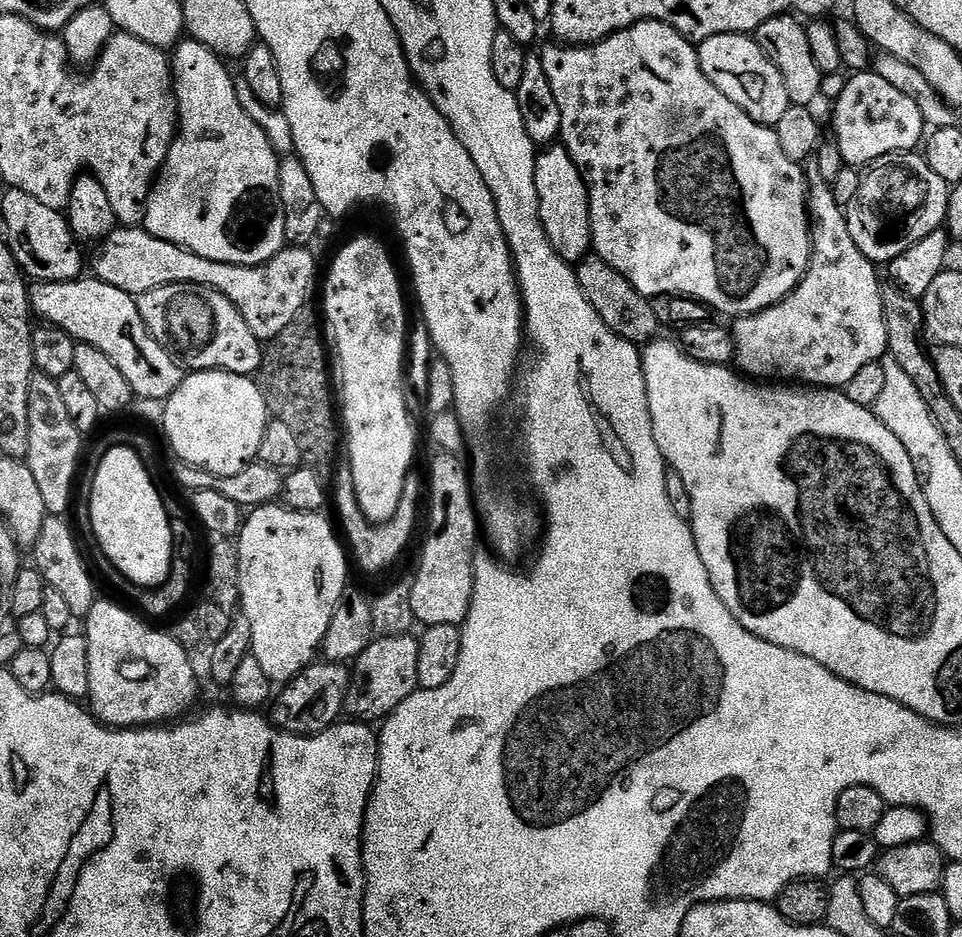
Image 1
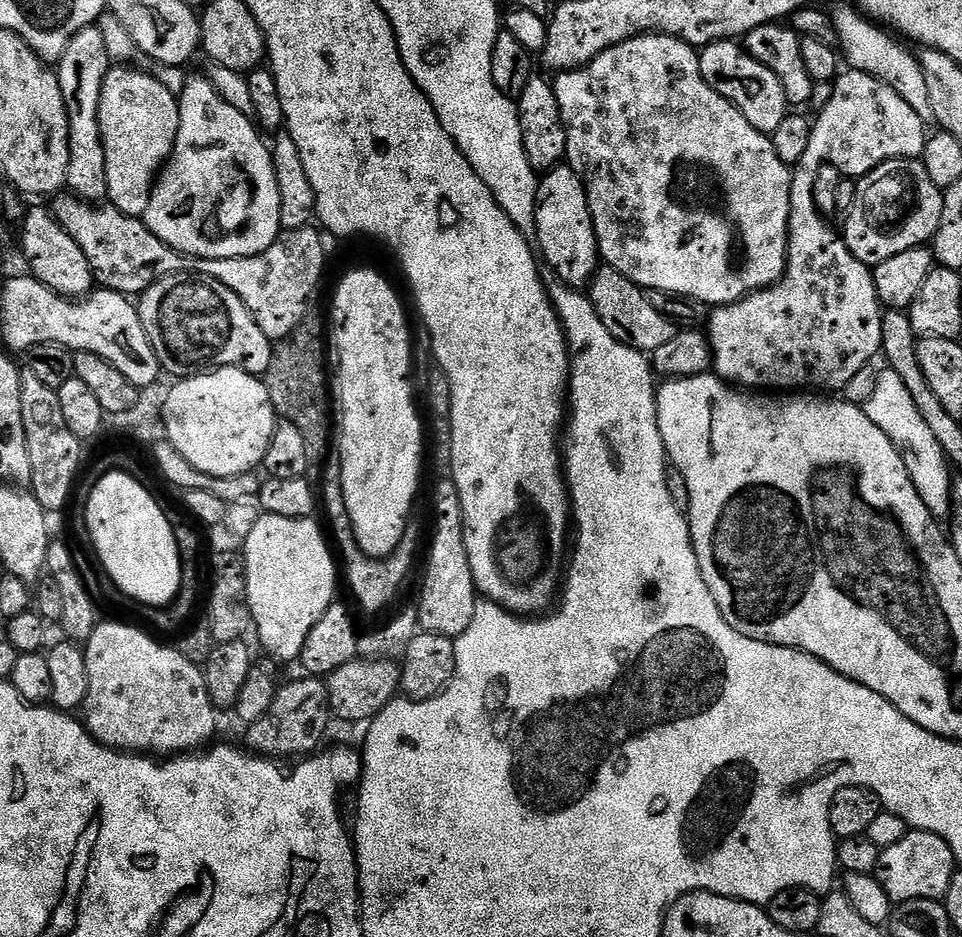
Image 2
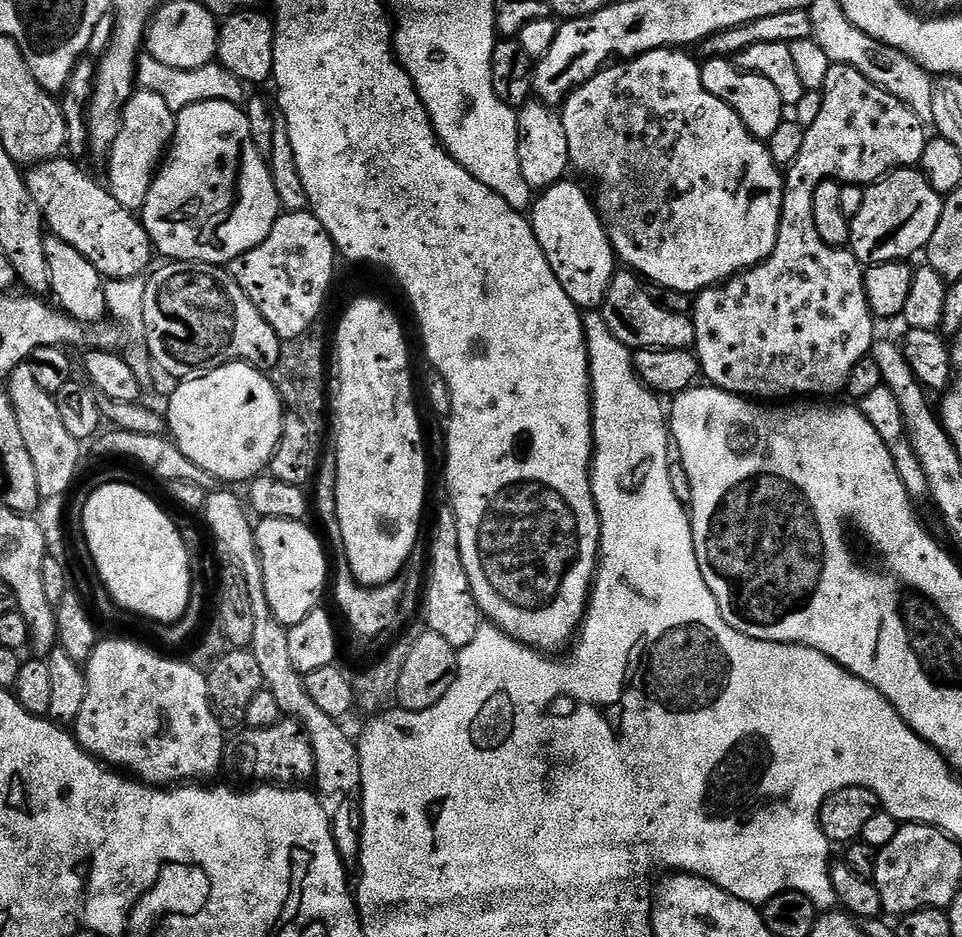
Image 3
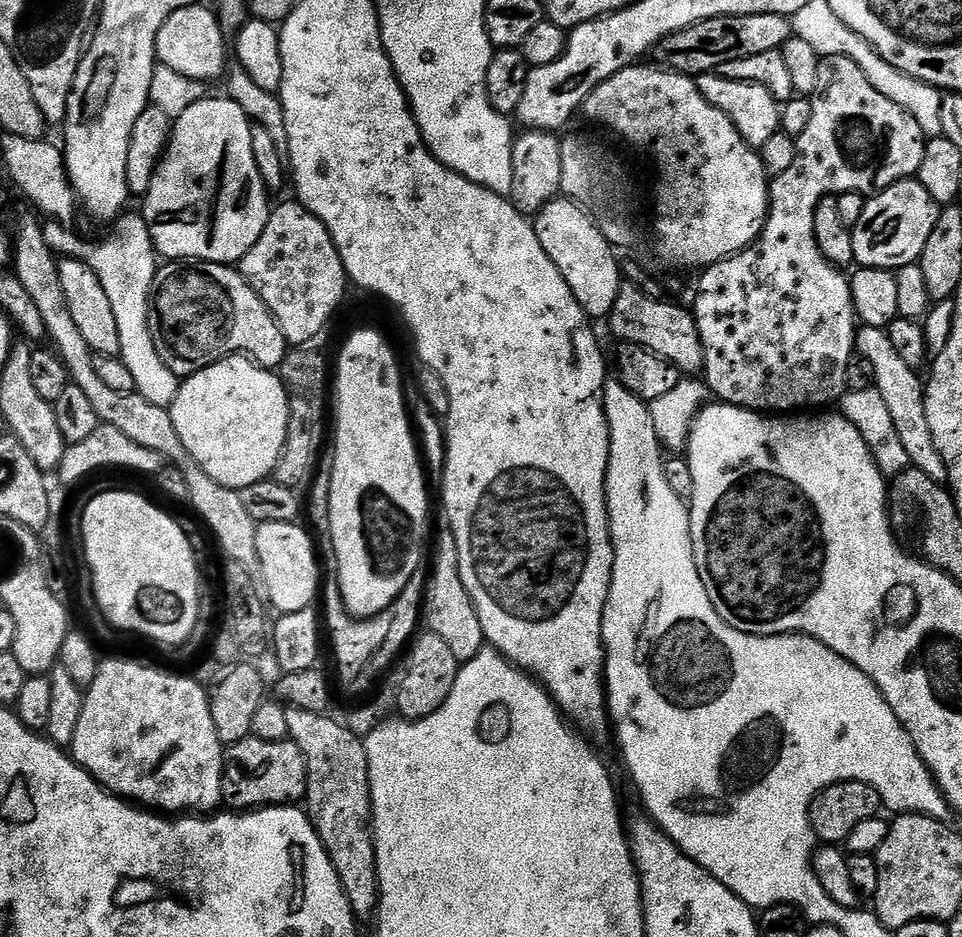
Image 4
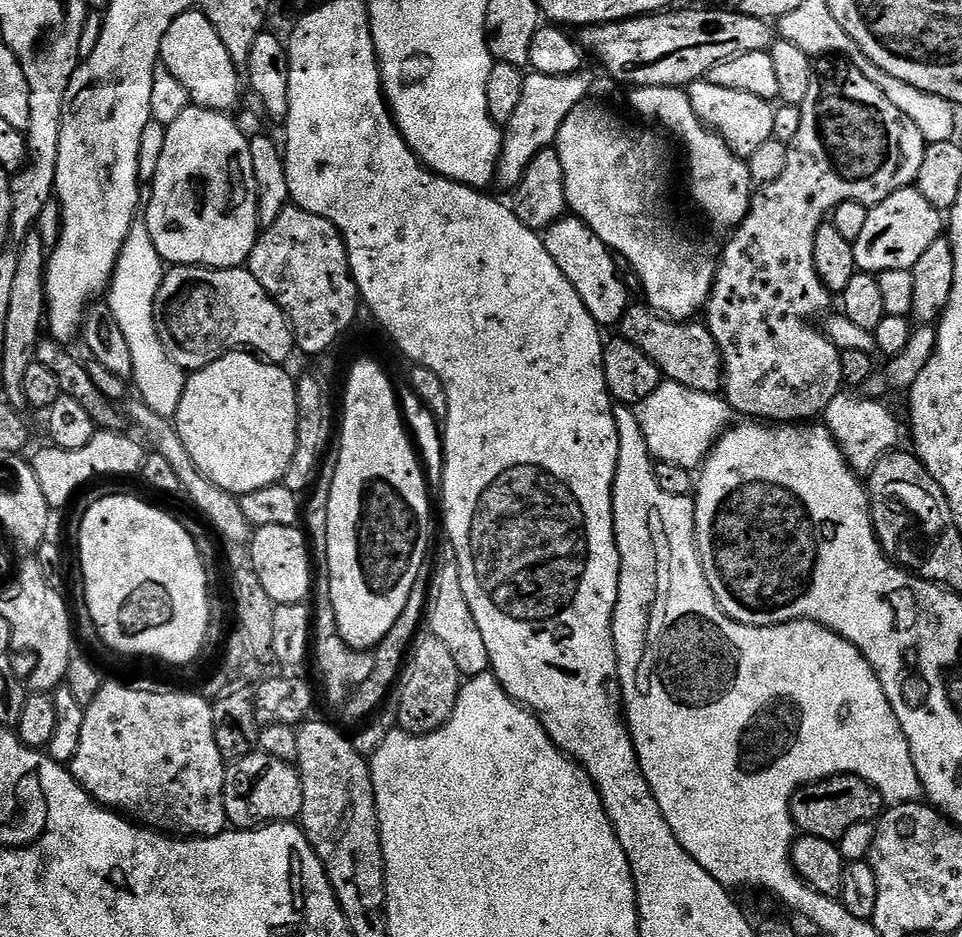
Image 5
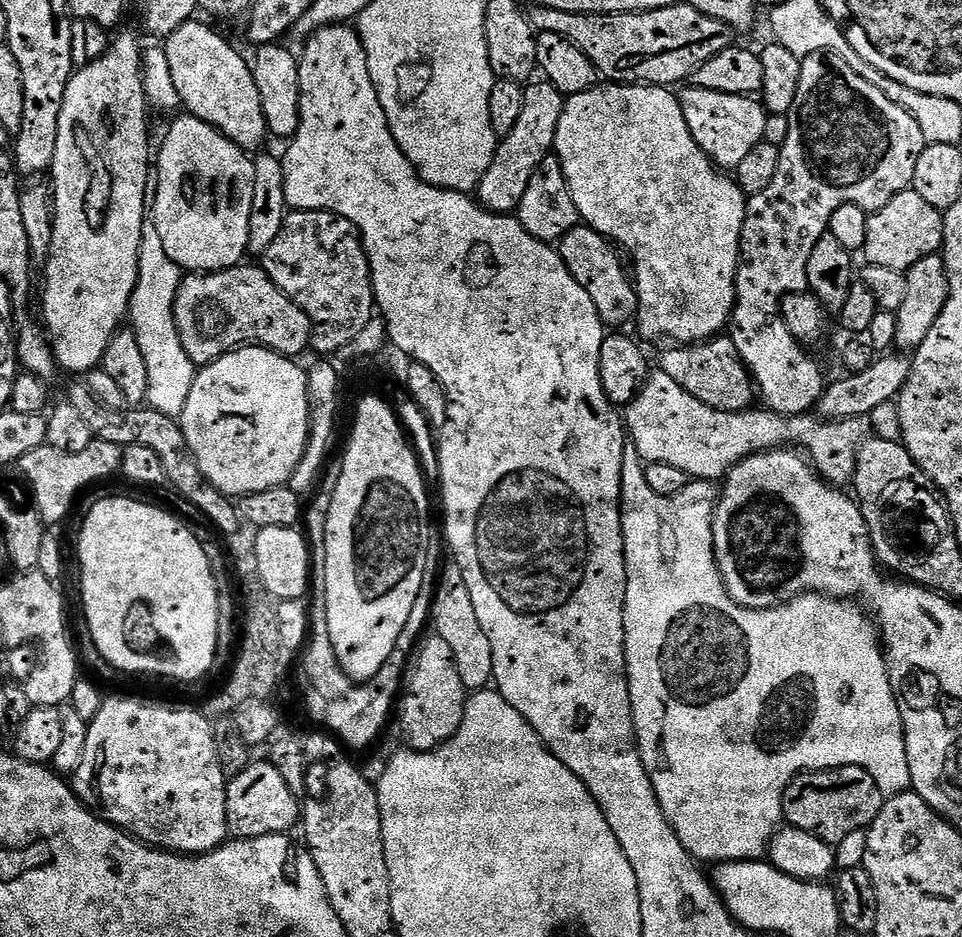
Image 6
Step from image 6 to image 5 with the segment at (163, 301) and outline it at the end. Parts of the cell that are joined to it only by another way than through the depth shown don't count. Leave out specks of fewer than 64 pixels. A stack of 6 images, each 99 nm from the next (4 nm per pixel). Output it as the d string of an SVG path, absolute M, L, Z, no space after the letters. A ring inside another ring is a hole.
M142 218L133 220L132 229L122 246L112 275L112 283L108 285L106 303L114 314L114 322L118 322L118 327L130 346L134 361L131 383L135 391L136 388L140 391L139 399L150 406L154 414L172 418L178 410L178 402L182 402L186 372L175 364L170 354L166 354L166 346L158 338L156 329L156 299L165 271L166 262L158 254L146 222Z

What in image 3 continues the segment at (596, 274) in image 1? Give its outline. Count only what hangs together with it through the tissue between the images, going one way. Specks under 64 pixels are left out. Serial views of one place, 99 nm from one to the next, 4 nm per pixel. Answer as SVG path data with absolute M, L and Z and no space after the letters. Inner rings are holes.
M617 270L614 274L610 288L606 290L602 315L610 334L614 334L618 342L633 350L638 348L691 349L696 342L691 315L671 312L658 306L658 302L654 302L654 298L650 298L648 291L642 287L641 277L631 270Z

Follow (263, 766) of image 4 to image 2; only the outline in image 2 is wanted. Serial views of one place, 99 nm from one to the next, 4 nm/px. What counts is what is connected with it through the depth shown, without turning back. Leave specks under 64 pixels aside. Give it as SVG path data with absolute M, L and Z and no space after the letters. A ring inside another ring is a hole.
M305 675L303 679L292 680L289 684L281 683L276 689L270 710L266 710L258 722L247 725L247 747L253 753L269 758L307 758L321 747L320 739L328 728L328 720L330 721L328 686L323 679L314 676Z

